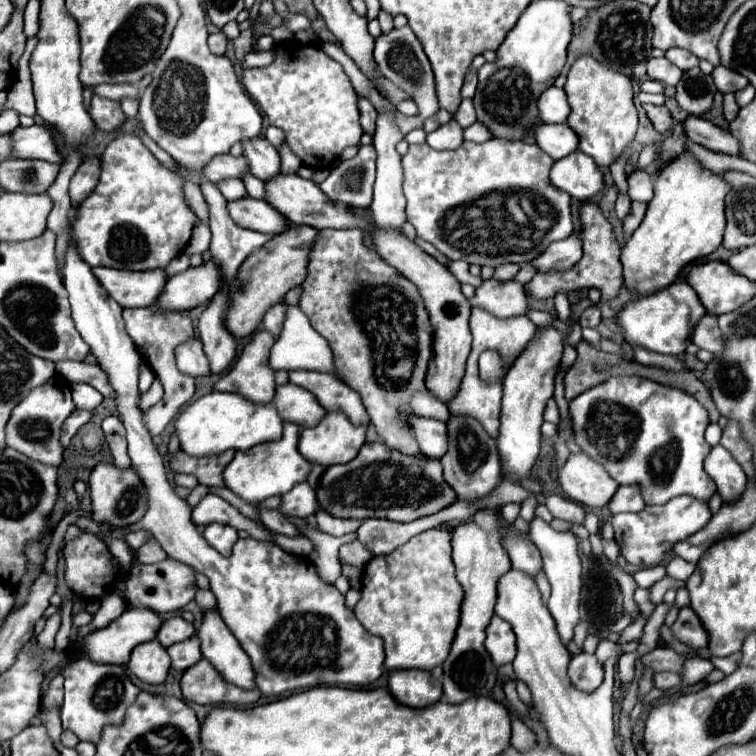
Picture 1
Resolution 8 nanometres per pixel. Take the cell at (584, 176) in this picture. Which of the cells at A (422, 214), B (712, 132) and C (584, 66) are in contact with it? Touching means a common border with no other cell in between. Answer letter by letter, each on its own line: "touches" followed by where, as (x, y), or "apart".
A: touches (553, 183)
B: apart
C: touches (590, 157)

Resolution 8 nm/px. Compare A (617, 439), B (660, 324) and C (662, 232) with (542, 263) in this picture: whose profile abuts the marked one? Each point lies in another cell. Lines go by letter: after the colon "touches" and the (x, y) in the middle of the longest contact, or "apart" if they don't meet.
A: apart
B: apart
C: apart

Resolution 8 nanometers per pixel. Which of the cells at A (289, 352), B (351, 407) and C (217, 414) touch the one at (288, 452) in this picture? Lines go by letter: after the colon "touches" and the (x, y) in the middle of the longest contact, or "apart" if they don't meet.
A: apart
B: apart
C: touches (263, 442)

